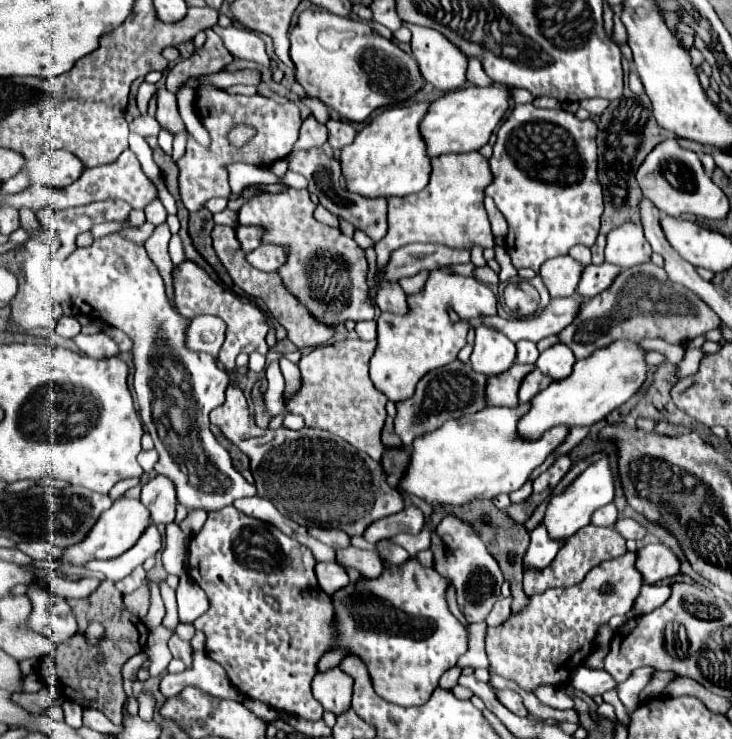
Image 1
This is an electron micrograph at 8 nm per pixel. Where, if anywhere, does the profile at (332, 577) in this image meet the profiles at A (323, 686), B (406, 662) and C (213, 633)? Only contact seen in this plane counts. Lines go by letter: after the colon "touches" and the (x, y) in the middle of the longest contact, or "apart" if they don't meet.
A: apart
B: touches (340, 589)
C: touches (318, 583)

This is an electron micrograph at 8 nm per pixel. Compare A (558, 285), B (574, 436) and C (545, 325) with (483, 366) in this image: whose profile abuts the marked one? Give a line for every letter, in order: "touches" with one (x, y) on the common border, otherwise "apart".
A: apart
B: apart
C: touches (501, 331)

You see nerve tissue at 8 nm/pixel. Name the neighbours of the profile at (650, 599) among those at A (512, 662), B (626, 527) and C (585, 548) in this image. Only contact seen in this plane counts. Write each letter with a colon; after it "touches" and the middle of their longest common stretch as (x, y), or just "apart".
A: touches (635, 600)
B: apart
C: apart

